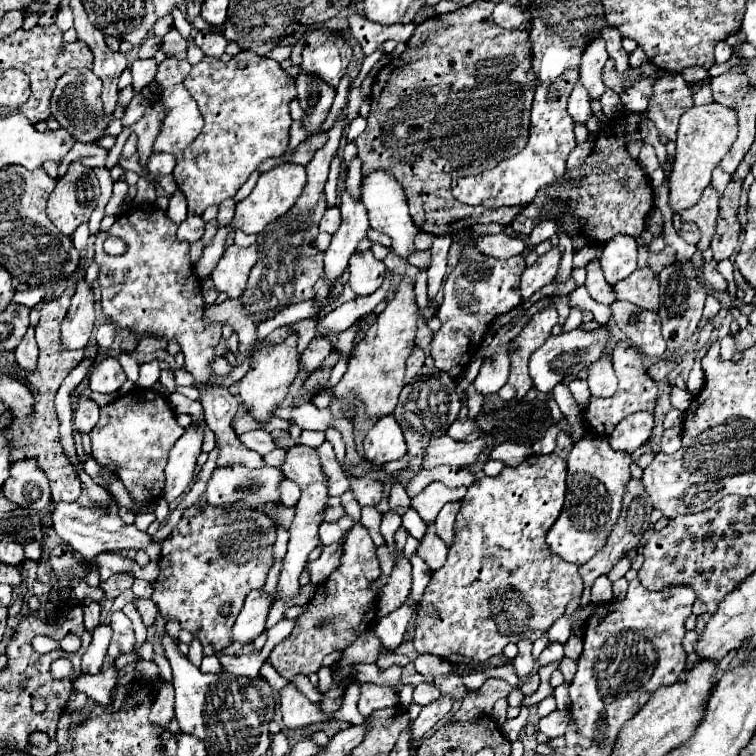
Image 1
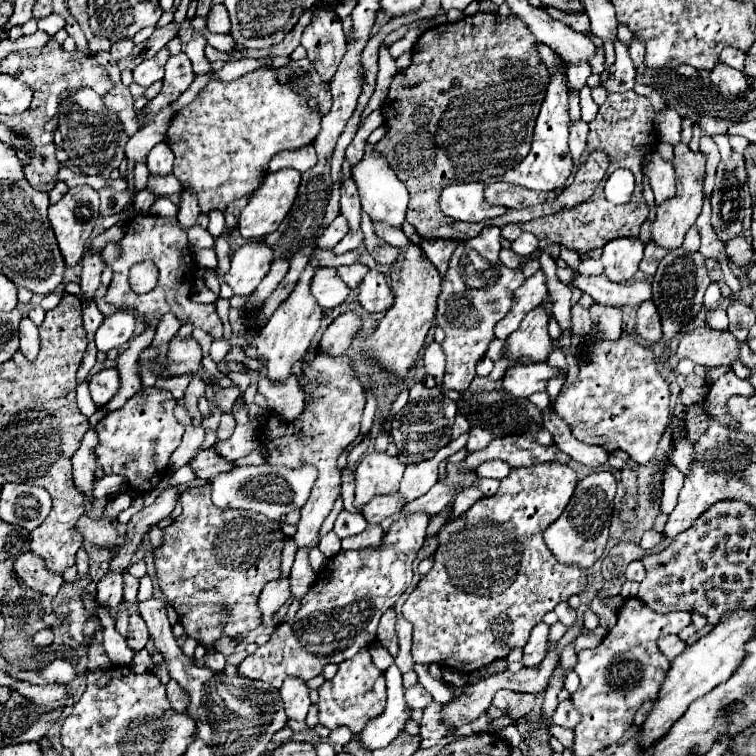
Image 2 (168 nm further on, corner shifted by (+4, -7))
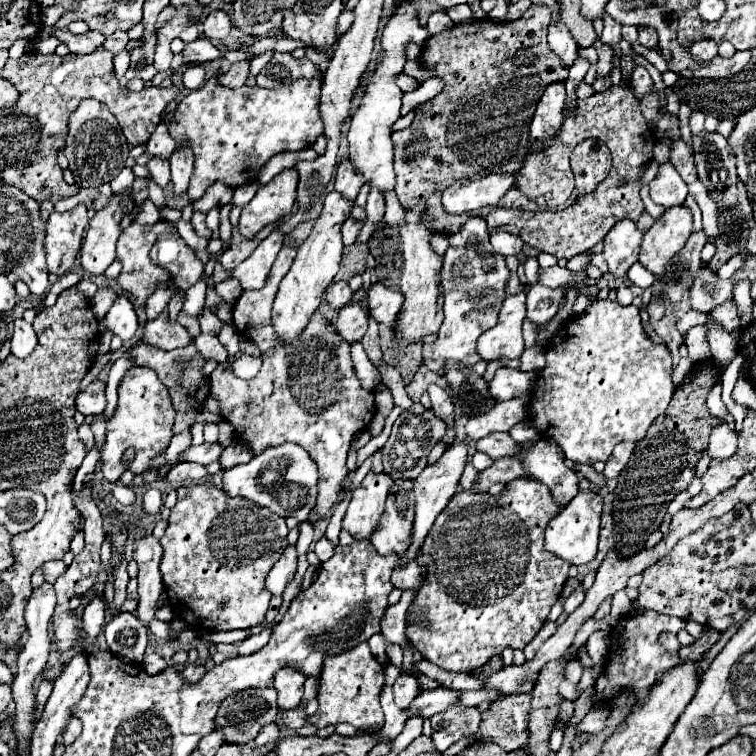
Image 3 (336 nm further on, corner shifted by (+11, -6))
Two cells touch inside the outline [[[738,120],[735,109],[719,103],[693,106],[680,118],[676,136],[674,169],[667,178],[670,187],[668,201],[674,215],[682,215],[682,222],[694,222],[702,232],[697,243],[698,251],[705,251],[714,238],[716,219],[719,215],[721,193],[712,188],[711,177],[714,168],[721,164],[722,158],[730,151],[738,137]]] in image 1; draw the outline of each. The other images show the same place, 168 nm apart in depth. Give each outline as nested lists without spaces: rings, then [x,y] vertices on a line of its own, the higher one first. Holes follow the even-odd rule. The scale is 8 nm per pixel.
[[[719,103],[693,106],[680,118],[676,136],[674,169],[667,178],[670,187],[668,201],[674,215],[680,215],[700,201],[702,192],[708,184],[714,168],[721,164],[722,158],[730,151],[738,137],[738,120],[735,109]]]
[[[708,184],[702,192],[700,201],[694,207],[686,209],[681,214],[682,222],[694,222],[702,232],[701,240],[697,243],[698,251],[705,251],[714,238],[716,219],[719,215],[718,205],[720,198],[721,193],[717,189],[712,188],[711,184]]]

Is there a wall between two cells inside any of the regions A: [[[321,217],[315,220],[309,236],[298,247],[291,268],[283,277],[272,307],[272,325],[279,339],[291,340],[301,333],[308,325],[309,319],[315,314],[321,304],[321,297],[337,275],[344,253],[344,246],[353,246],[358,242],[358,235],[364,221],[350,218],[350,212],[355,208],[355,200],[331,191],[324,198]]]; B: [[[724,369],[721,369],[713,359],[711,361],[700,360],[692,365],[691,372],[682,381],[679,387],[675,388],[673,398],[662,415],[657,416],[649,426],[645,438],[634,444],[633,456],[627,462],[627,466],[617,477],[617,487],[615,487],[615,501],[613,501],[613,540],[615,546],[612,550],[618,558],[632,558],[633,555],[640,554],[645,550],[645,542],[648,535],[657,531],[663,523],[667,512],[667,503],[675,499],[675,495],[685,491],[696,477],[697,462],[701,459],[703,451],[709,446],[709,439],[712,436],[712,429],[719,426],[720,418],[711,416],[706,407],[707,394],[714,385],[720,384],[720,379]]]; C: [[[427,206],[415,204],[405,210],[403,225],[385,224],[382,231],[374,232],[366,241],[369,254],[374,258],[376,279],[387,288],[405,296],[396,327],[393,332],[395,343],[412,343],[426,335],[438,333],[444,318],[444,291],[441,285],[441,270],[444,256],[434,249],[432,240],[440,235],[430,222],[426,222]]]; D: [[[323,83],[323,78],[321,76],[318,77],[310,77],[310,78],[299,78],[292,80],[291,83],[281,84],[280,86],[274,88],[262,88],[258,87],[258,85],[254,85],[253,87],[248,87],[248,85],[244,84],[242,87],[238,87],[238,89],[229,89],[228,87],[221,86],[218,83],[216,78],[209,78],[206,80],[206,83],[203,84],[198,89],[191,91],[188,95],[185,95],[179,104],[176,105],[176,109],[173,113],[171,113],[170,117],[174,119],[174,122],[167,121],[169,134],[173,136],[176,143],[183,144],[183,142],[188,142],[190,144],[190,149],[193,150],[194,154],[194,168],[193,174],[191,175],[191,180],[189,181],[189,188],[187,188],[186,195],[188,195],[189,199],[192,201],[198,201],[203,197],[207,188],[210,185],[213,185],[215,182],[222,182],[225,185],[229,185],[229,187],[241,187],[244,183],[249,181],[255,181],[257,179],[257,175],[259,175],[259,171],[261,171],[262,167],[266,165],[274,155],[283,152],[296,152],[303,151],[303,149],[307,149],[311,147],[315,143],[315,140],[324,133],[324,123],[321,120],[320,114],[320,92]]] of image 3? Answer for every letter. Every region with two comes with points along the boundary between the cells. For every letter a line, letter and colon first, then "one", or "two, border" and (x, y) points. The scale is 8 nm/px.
A: two, border (350, 218), (341, 227), (342, 243), (344, 245)
B: one
C: one
D: one

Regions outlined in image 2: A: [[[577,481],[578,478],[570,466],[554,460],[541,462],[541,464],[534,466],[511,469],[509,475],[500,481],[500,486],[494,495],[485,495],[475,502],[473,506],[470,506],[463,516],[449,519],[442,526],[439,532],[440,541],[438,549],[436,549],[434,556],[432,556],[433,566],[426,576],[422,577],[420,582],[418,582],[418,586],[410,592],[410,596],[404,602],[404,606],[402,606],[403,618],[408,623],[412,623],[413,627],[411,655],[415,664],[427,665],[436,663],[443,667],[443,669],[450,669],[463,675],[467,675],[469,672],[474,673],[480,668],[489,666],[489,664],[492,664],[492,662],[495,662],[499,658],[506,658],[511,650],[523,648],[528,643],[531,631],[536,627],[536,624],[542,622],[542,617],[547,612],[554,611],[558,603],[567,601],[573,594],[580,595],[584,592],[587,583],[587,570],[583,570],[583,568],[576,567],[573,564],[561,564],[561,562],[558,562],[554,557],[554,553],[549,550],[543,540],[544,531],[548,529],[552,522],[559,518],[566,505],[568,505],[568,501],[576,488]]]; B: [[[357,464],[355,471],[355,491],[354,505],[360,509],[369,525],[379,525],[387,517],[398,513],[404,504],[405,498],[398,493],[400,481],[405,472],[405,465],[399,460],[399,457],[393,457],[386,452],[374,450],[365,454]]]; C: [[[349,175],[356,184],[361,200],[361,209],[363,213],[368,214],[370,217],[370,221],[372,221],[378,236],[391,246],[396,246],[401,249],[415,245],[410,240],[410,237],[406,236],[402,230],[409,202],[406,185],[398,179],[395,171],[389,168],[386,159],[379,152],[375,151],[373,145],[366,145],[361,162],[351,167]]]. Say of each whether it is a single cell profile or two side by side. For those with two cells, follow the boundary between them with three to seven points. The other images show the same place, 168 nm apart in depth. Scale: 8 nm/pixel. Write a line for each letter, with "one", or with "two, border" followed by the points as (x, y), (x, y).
A: one
B: two, border (397, 492), (374, 495), (361, 509)
C: two, border (373, 224), (384, 224), (386, 226), (398, 227), (401, 230)

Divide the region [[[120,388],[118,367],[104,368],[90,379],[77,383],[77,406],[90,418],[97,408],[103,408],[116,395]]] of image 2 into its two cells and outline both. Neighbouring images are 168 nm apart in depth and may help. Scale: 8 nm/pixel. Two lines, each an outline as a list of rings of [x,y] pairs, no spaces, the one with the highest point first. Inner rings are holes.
[[[118,367],[104,368],[100,372],[96,372],[88,379],[89,392],[93,404],[97,408],[103,408],[116,395],[120,388],[120,373]]]
[[[88,380],[77,383],[77,406],[84,416],[90,418],[96,412],[97,407],[93,404],[88,383]]]

